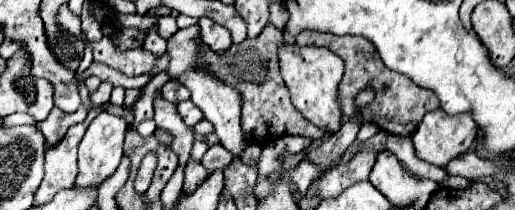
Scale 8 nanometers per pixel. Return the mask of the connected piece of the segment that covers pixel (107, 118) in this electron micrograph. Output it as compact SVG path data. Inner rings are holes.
M100 112L88 126L80 150L78 150L78 168L80 174L76 178L76 186L90 186L104 182L120 164L120 158L124 154L124 136L126 136L128 124L122 116L112 116L108 112Z

